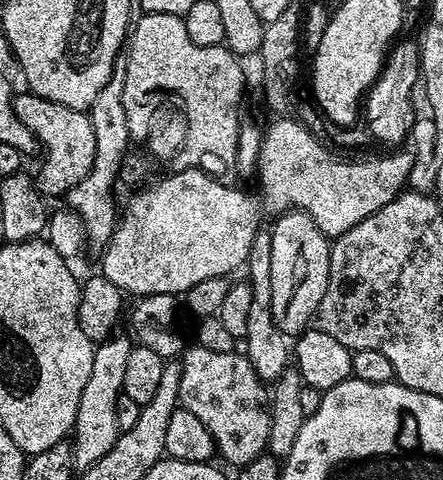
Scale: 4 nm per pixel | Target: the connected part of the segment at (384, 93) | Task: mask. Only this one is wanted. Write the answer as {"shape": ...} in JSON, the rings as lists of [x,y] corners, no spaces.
{"shape":[[[400,38],[388,49],[388,55],[381,68],[375,84],[366,93],[366,108],[368,104],[368,121],[366,127],[371,139],[381,140],[388,146],[400,146],[412,135],[412,123],[416,110],[413,107],[413,97],[417,95],[420,83],[420,45],[415,39]]]}

